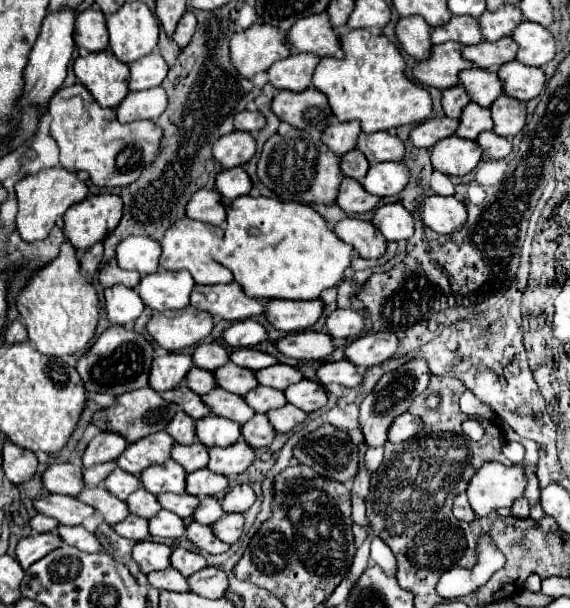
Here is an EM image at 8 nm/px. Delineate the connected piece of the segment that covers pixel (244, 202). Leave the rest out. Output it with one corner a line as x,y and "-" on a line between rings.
239,196
229,208
227,208
227,220
223,224
223,230
225,230
225,238
223,242
219,244
217,252
215,252
215,260
219,264
223,264
225,268
229,268
233,272
233,280
243,288
243,292
251,298
287,298
287,300
313,300
313,298
319,298
319,294
325,290
325,288
331,288
331,286
337,286
341,280
343,280
343,272
345,268
351,264
351,252
353,248
349,244
345,244
343,240
339,240
335,236
333,230
327,228
327,222
323,220
321,214
317,214
309,204
301,204
301,202
283,202
283,200
277,200
277,198
267,198
267,196

